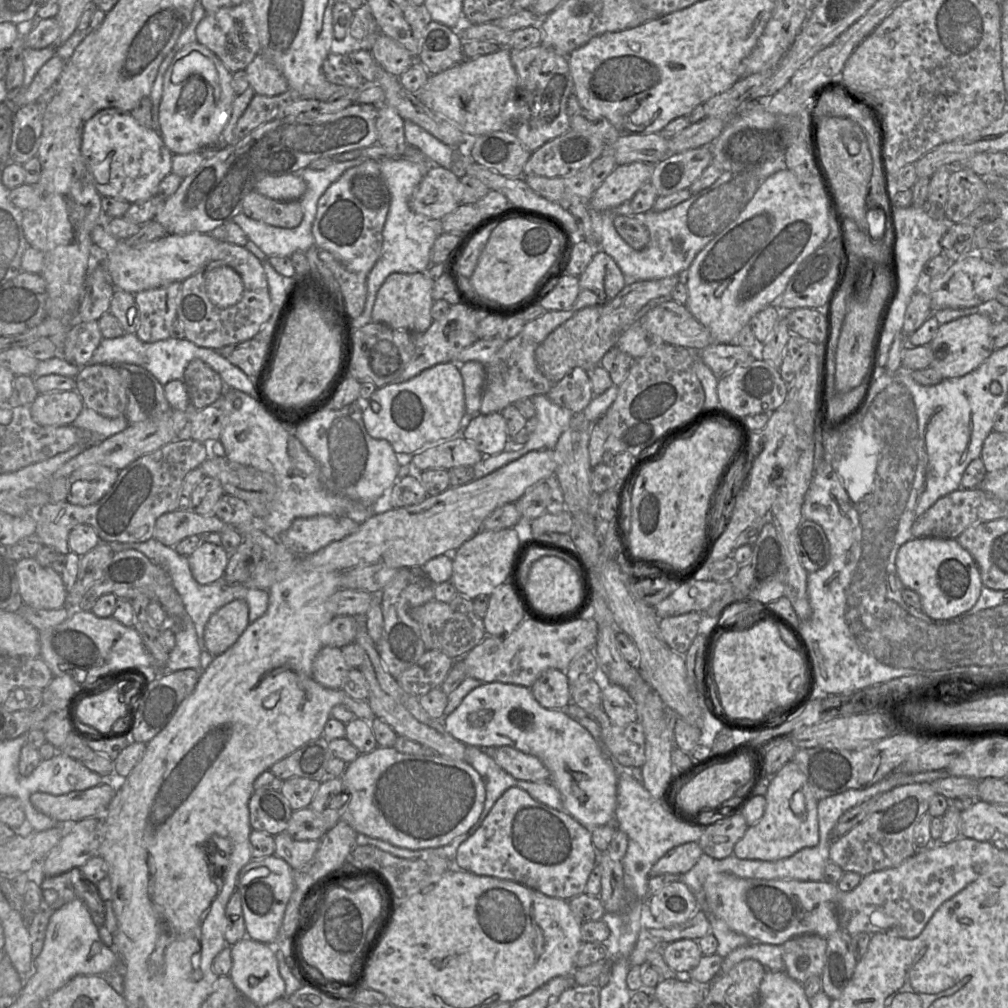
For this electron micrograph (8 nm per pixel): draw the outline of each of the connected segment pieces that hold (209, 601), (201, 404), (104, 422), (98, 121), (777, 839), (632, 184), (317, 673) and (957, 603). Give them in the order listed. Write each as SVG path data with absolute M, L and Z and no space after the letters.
M151 538L145 542L135 542L135 543L121 543L121 542L108 542L112 550L120 552L127 549L134 549L152 560L155 564L162 567L172 578L172 584L176 591L182 598L184 607L188 615L190 616L195 631L197 634L197 640L199 647L202 651L207 651L204 643L204 630L205 626L211 617L219 609L219 598L221 596L222 590L226 585L224 579L215 581L208 585L199 584L193 577L188 558L186 556L180 555L173 547L168 547L154 538Z
M200 359L189 362L182 380L192 410L201 410L214 405L226 390L220 375Z
M84 406L72 425L89 431L93 436L94 443L98 443L124 431L130 426L130 423L126 416L111 419Z
M114 108L98 111L84 125L81 154L92 182L102 197L125 200L130 204L156 196L161 181L171 172L172 153L158 131L141 126L130 113Z
M790 761L771 777L765 799L763 817L755 825L749 826L744 836L735 844L733 854L736 857L777 861L788 858L804 848L818 845L818 801L797 764Z
M631 162L618 165L594 191L588 204L592 210L605 211L630 201L651 178L654 164Z
M323 647L312 663L313 678L329 689L341 689L350 669L338 647Z
M912 538L898 550L896 569L904 588L919 594L921 610L936 620L948 620L970 610L984 586L974 558L957 539Z

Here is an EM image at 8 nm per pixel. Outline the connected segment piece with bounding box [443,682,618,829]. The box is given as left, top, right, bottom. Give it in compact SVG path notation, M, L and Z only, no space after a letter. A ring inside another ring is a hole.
M482 683L473 689L444 720L445 730L458 741L484 750L511 746L541 760L550 773L549 782L556 787L563 809L584 826L593 829L614 821L617 806L618 773L600 742L563 709L547 709L539 704L528 687L501 683Z

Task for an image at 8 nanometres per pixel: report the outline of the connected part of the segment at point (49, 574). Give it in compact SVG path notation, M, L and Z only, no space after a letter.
M29 557L16 562L18 588L25 605L43 610L65 606L67 591L61 575L51 566L40 565Z

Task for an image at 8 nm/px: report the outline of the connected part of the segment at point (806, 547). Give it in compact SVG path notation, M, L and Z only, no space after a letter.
M802 519L797 528L797 552L808 573L818 571L827 565L830 559L830 544L818 523Z

